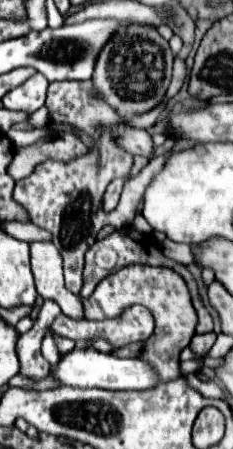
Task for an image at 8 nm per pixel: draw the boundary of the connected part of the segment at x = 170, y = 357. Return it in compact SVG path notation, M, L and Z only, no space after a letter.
M132 263L132 265L122 267L120 271L104 277L98 283L98 287L94 289L94 293L88 299L82 299L84 317L93 321L114 319L124 309L128 309L136 303L146 307L154 315L154 321L156 321L156 329L154 329L152 337L146 341L142 359L146 359L146 363L150 363L158 371L158 375L162 375L162 381L176 379L180 375L178 355L184 347L188 347L192 335L196 333L196 325L198 325L198 317L192 307L186 281L168 267Z

